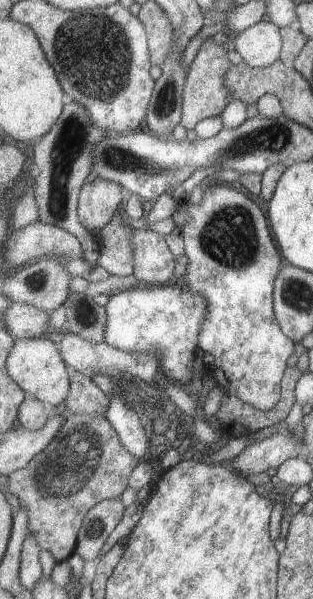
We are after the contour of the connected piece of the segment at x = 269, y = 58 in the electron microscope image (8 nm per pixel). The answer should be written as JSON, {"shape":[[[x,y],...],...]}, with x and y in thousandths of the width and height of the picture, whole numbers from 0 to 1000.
{"shape":[[[831,35],[748,62],[748,85],[805,114],[843,114],[879,105],[904,78],[901,58],[869,35]]]}

